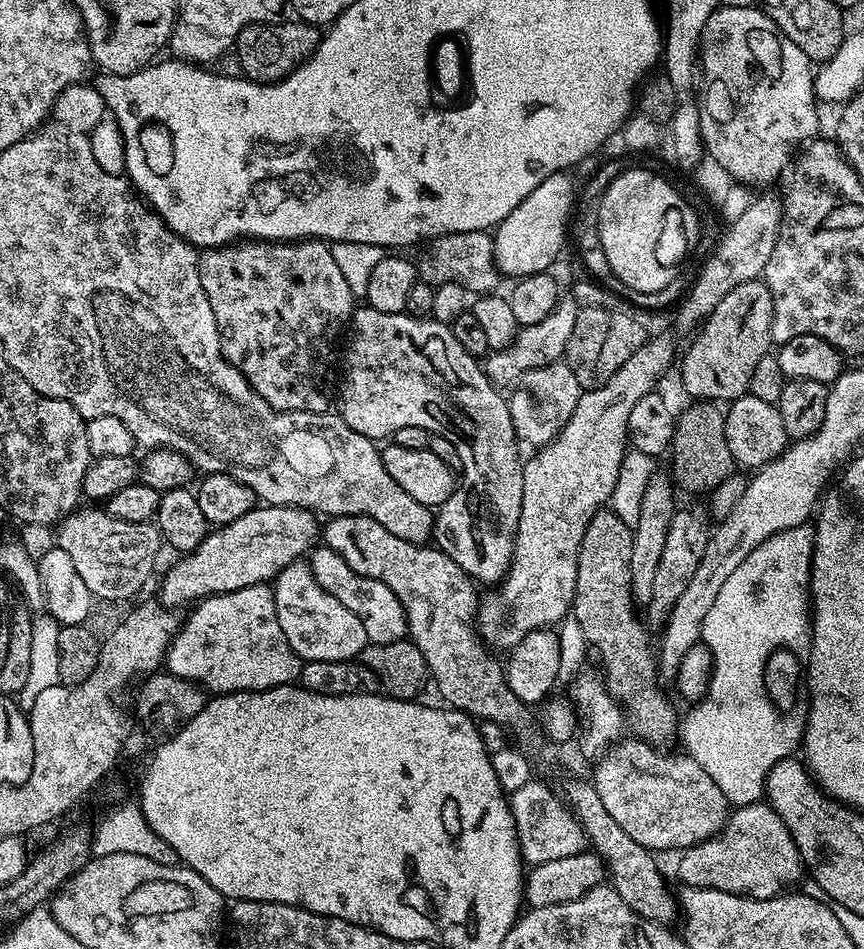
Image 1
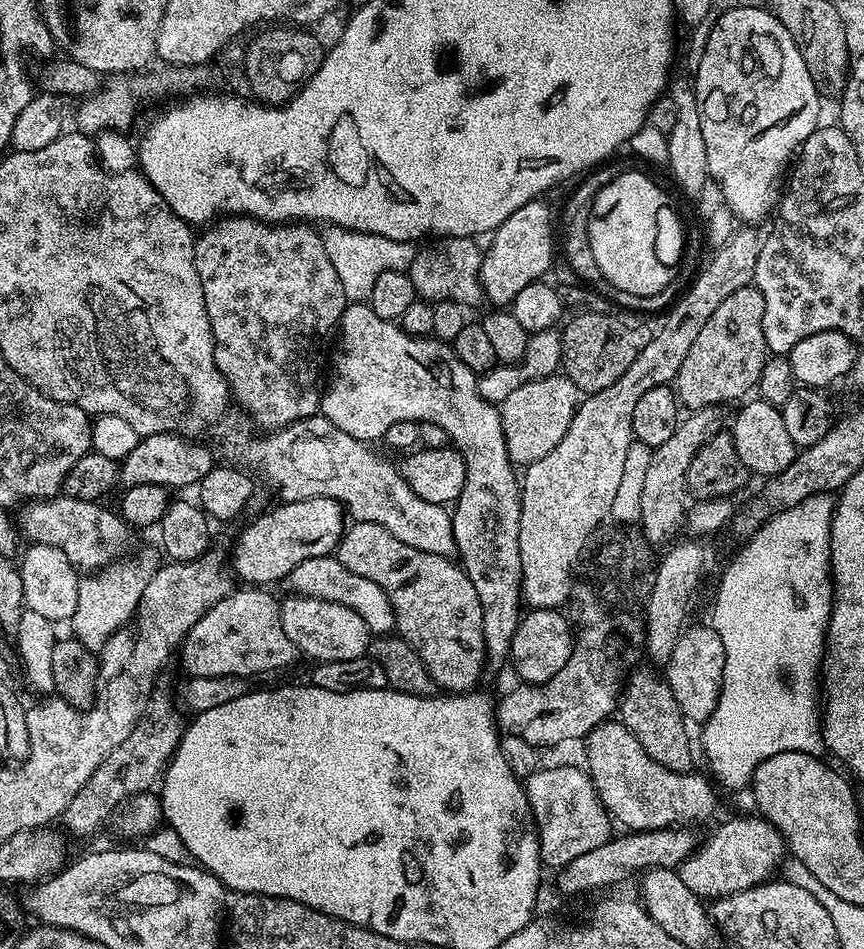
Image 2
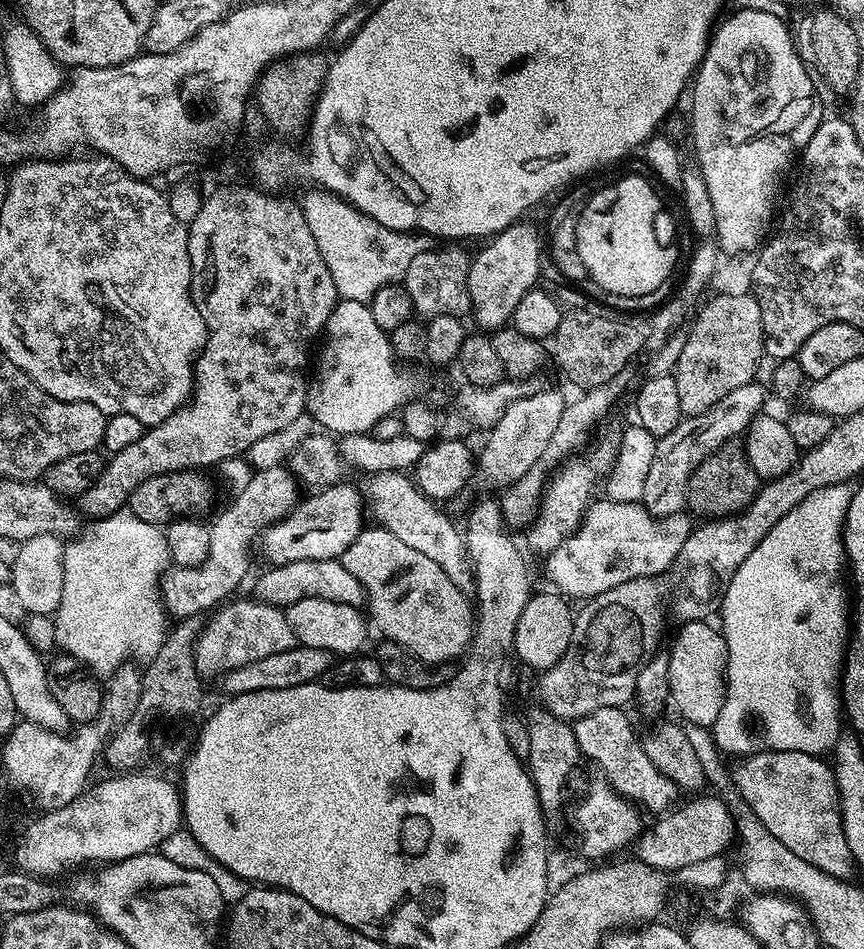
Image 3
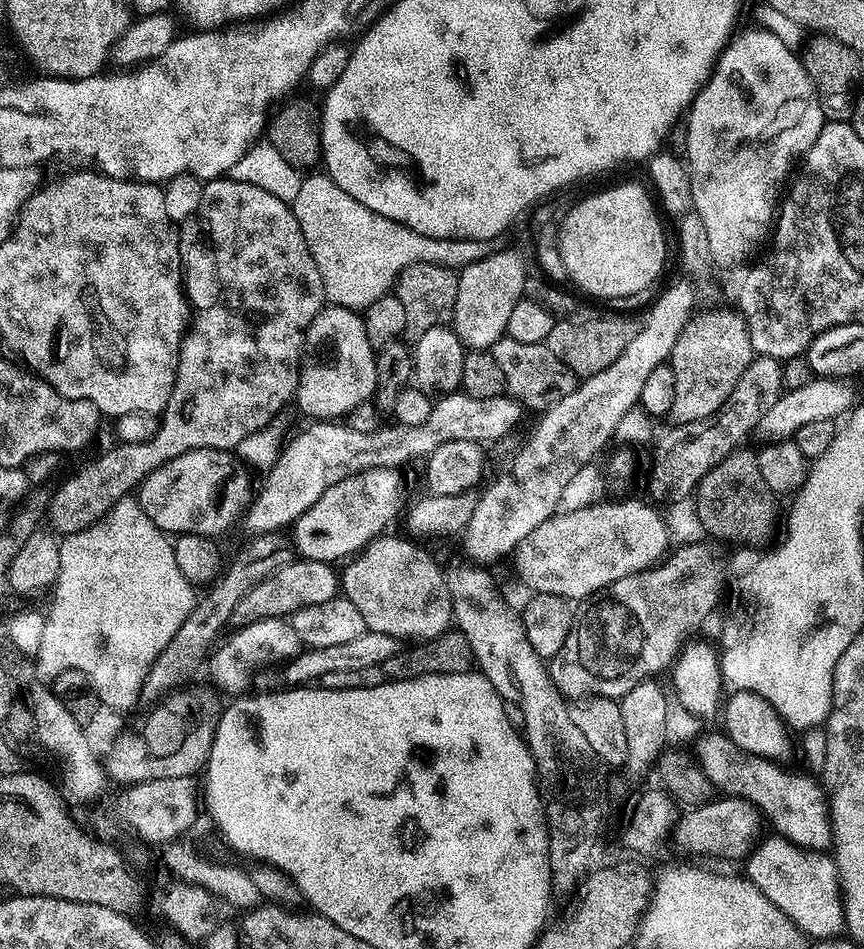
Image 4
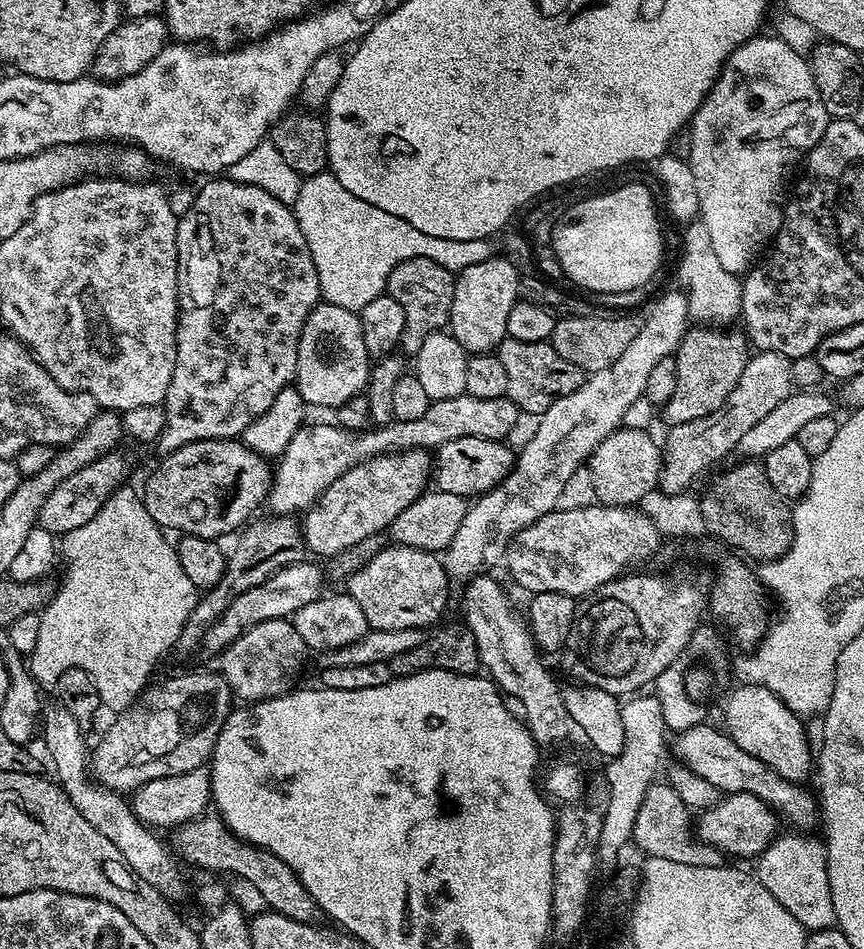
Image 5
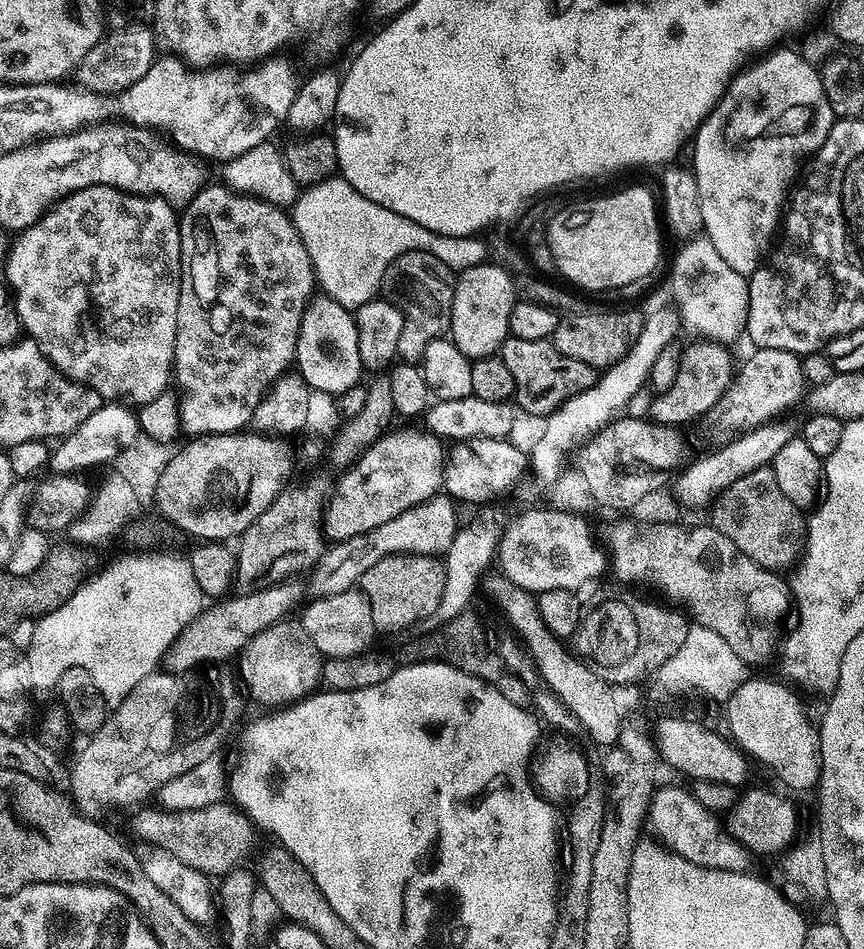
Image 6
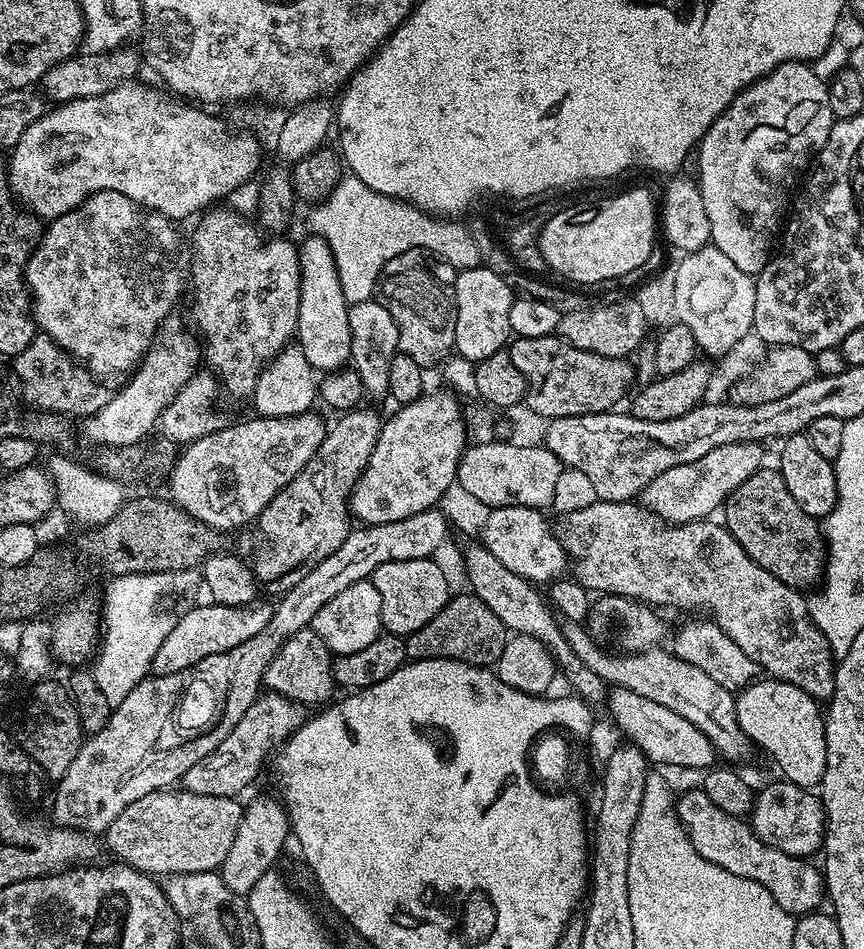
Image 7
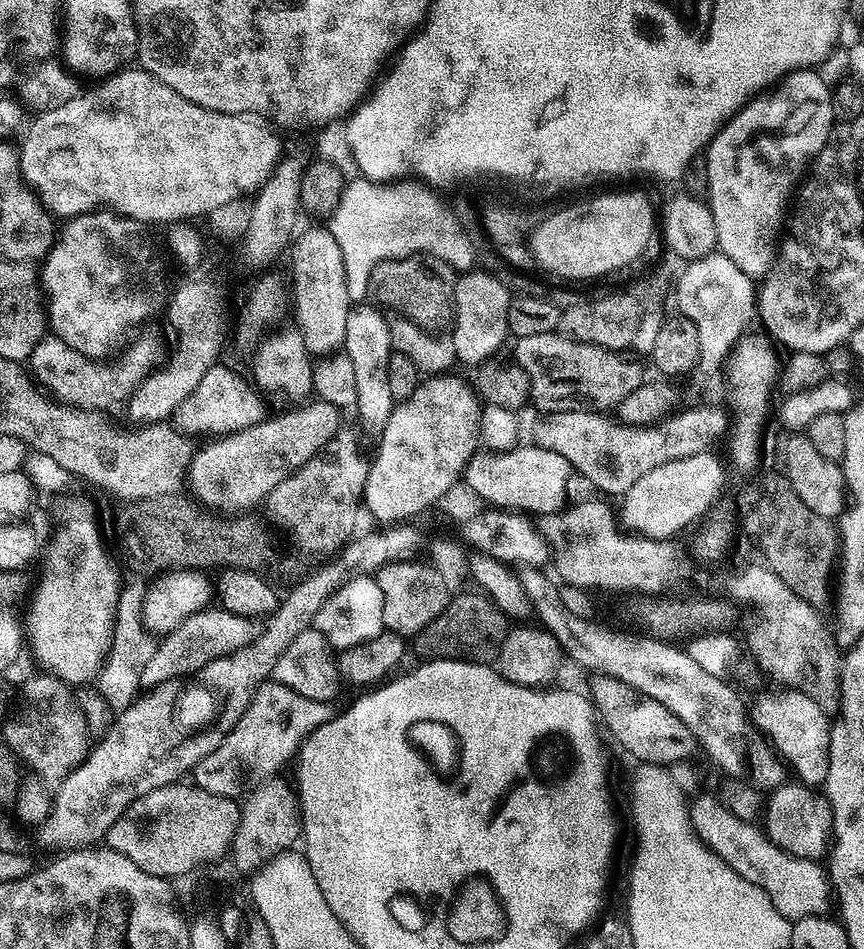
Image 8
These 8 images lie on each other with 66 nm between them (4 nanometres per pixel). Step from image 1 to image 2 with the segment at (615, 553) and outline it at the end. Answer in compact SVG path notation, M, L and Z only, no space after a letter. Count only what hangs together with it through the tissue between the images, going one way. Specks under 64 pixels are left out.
M640 666L627 677L622 689L622 695L618 701L618 720L629 728L630 733L642 744L642 749L654 762L666 766L666 770L675 772L691 772L692 765L692 740L688 737L689 725L685 716L680 712L678 702L675 701L674 694L671 693L670 686L658 675L651 672L651 667Z

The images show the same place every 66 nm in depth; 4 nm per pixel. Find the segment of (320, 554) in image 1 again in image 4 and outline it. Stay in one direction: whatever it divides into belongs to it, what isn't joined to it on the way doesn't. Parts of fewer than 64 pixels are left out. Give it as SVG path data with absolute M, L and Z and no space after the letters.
M296 558L291 562L285 562L282 567L271 572L265 580L254 585L240 599L236 607L235 619L240 624L249 624L251 620L275 616L291 618L295 612L306 606L318 606L318 602L330 602L337 599L342 587L337 569L332 568L335 567L327 560Z

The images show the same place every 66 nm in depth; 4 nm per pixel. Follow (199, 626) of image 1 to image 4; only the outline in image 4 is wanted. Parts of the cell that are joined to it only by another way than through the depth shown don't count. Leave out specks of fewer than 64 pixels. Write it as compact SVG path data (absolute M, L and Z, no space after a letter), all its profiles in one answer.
M275 616L251 620L249 624L240 624L237 629L237 632L229 631L215 645L206 661L207 675L212 675L213 682L224 692L247 693L251 689L248 687L253 687L254 677L261 670L267 669L268 663L272 663L272 666L279 665L281 662L292 660L302 651L298 634L287 619Z

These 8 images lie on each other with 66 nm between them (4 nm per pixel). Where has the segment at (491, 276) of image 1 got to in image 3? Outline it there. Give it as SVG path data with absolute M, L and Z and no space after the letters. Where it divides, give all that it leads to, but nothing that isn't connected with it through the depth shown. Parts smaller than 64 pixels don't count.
M436 246L431 251L415 255L407 267L402 283L406 294L410 294L412 311L417 317L433 316L467 317L471 302L468 293L468 275L470 274L470 256L460 246Z

